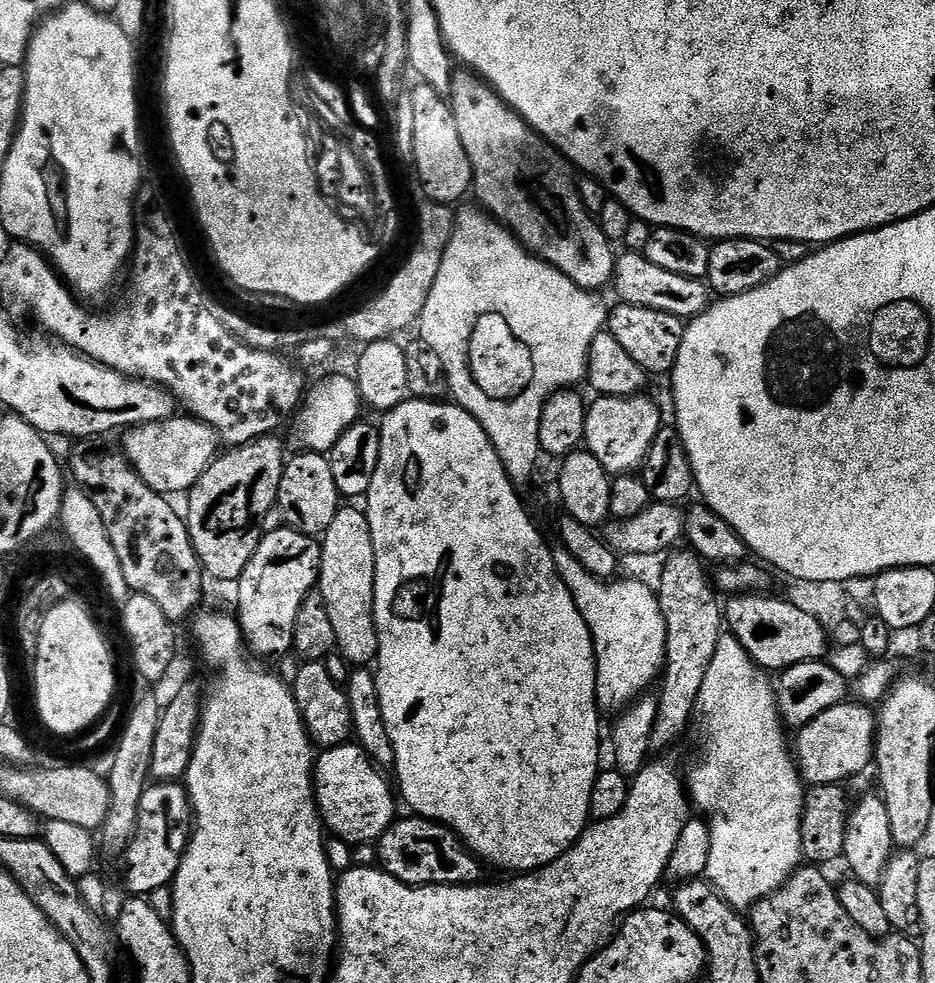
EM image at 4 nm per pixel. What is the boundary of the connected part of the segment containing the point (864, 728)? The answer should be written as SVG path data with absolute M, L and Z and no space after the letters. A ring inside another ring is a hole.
M843 702L823 710L813 721L800 728L794 736L794 759L805 785L838 784L864 772L876 755L878 716L863 702Z

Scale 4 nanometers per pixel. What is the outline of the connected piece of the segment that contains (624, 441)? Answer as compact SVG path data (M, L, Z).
M648 394L634 396L602 396L588 404L584 444L587 451L602 462L609 474L632 474L643 465L650 454L650 446L660 433L660 408Z

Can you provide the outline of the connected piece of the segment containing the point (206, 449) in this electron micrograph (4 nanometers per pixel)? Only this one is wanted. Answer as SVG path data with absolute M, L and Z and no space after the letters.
M177 414L162 422L137 424L125 436L128 437L122 443L122 448L128 461L136 468L136 473L154 491L165 494L187 493L198 478L202 478L222 448L220 435L209 424L191 414Z

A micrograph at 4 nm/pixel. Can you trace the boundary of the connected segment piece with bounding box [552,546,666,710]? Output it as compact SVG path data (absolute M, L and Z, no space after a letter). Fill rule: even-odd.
M562 546L552 548L552 557L556 563L558 574L562 582L570 590L582 618L592 635L594 650L596 651L596 698L600 701L601 709L618 708L624 710L630 704L640 699L649 691L651 684L661 679L666 661L666 618L662 618L662 606L656 597L657 589L640 580L620 580L613 578L607 582L597 580L594 574L590 574Z

